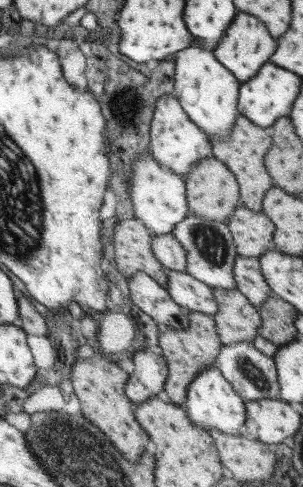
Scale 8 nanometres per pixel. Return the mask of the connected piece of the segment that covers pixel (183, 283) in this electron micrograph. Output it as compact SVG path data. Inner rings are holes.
M168 271L165 288L169 297L185 312L209 316L217 313L212 290L185 272Z

